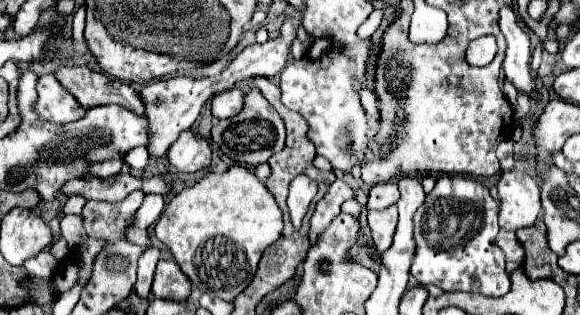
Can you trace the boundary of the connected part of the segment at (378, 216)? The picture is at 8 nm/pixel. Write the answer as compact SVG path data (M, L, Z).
M387 207L385 211L369 211L367 213L371 237L375 241L375 247L381 251L387 251L393 243L393 231L397 227L397 207Z

